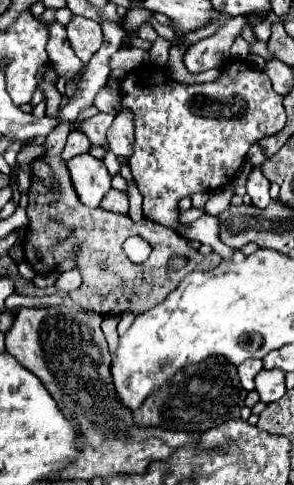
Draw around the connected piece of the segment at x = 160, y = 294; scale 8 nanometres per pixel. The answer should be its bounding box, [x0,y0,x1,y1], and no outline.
[22,121,220,317]

